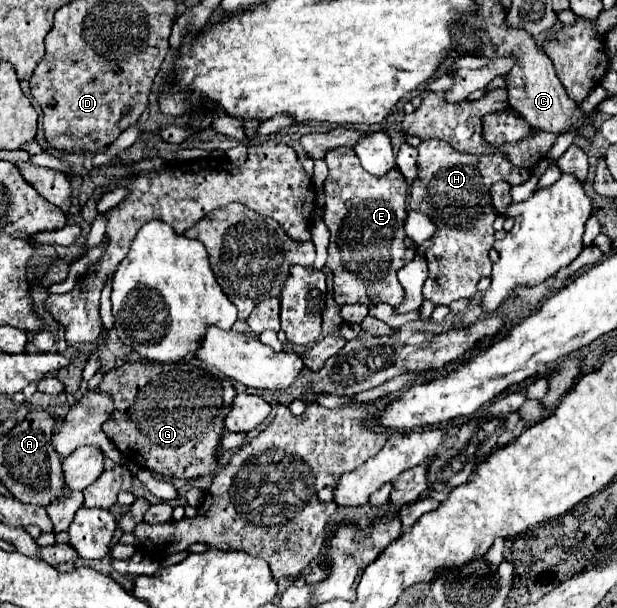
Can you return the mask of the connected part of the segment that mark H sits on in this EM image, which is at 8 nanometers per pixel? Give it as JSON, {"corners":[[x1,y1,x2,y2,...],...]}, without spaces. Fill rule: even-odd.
{"corners":[[424,140,418,146,418,178,412,180,410,188,410,208,416,212,426,214,436,224,436,234,430,238,430,246,426,248,426,262,428,262,428,280,424,282,422,296,424,300,430,300,434,306,448,306,450,302,458,298,474,296,476,284,482,276,490,276,492,262,488,258,488,252,494,244,494,220,496,210,492,206,490,198,490,186,498,180,506,180,510,184,522,184,528,180,530,170,516,168,504,154,490,154,490,156,474,156,474,154,460,154,454,152,450,144,444,144,444,140]]}

